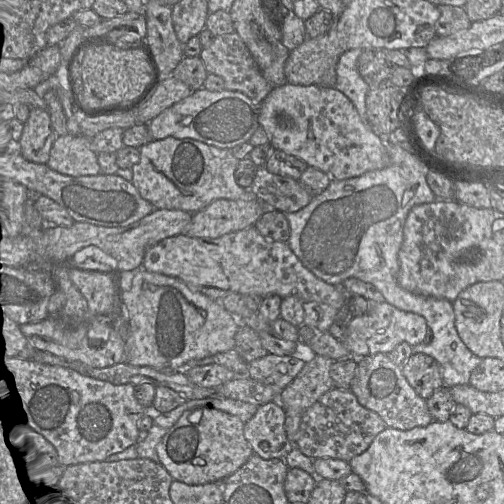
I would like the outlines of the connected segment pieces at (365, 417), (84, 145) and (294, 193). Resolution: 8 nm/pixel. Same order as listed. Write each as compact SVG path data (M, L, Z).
M333 387L303 413L295 446L314 459L332 458L350 462L366 451L375 437L387 427L377 413L358 402L350 389Z
M83 135L57 136L50 149L47 165L70 176L91 176L101 173L90 138Z
M265 166L258 167L249 190L258 200L285 214L299 211L313 198L298 180L271 173Z

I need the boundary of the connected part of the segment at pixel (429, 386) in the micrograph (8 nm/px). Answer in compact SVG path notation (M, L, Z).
M413 353L401 369L410 386L424 400L444 385L441 365L427 354Z

